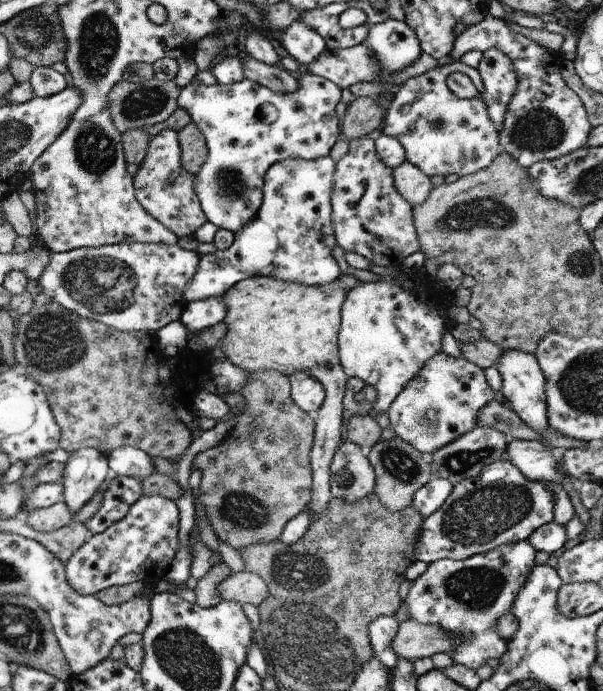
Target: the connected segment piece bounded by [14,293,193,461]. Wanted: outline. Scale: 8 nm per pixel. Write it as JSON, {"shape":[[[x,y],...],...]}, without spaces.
{"shape":[[[40,293],[33,300],[33,311],[17,318],[14,358],[19,369],[37,381],[48,396],[49,406],[61,428],[60,448],[77,452],[80,448],[98,448],[106,456],[122,446],[137,447],[150,457],[176,460],[193,442],[189,428],[174,416],[168,404],[159,408],[156,384],[159,382],[160,347],[150,332],[115,330],[63,308]]]}

